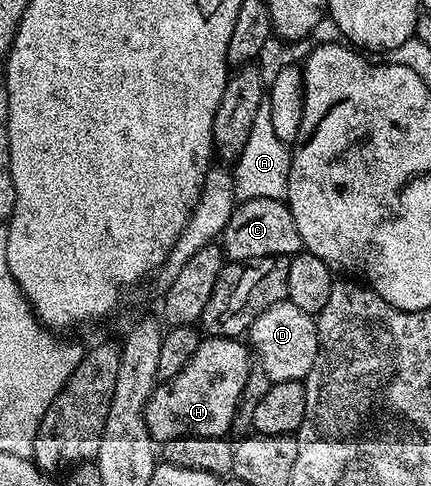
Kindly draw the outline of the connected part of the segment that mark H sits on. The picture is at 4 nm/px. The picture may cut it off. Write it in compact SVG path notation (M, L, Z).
M205 336L190 363L178 375L157 384L144 408L153 441L163 443L186 435L222 437L231 430L253 361L249 346L242 342L234 337Z

